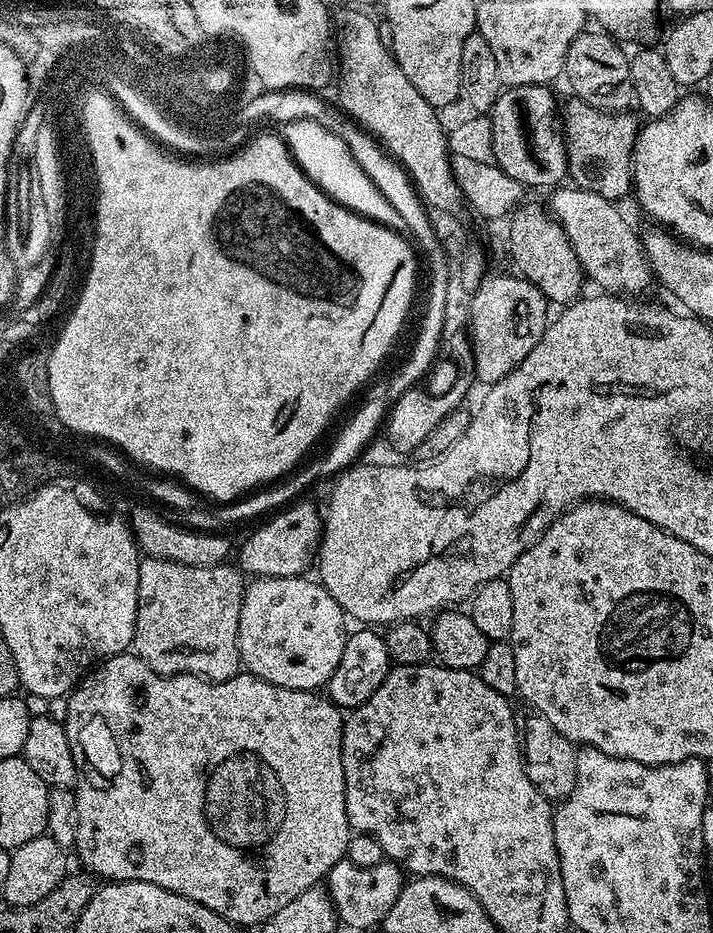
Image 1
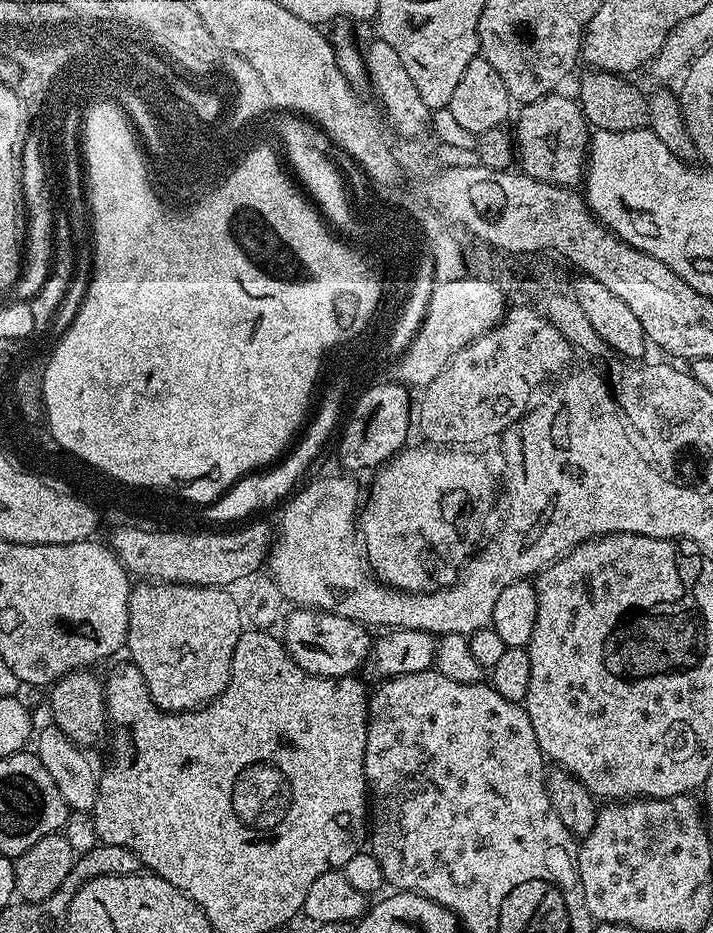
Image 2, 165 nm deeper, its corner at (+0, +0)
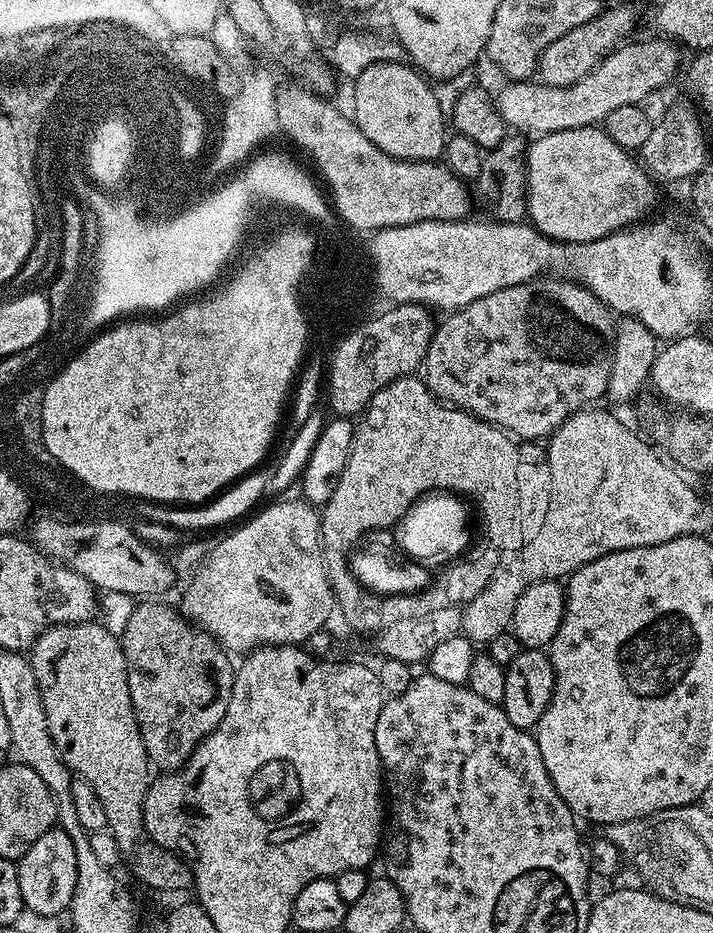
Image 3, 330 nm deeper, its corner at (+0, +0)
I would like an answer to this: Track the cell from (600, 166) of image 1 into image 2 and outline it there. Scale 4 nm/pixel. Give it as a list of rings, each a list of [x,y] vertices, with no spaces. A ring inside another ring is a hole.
[[[562,92],[548,93],[532,103],[523,104],[519,109],[514,129],[515,159],[519,171],[538,182],[576,186],[581,183],[588,162],[588,145],[590,143],[590,126],[580,109],[579,103],[572,97],[566,98]]]

